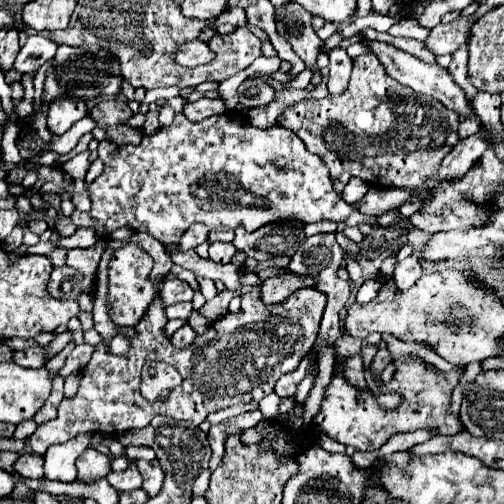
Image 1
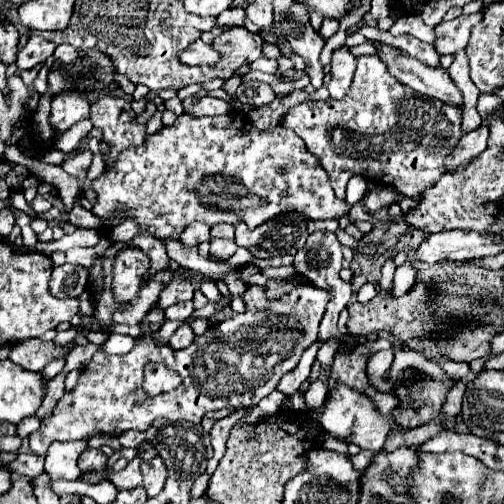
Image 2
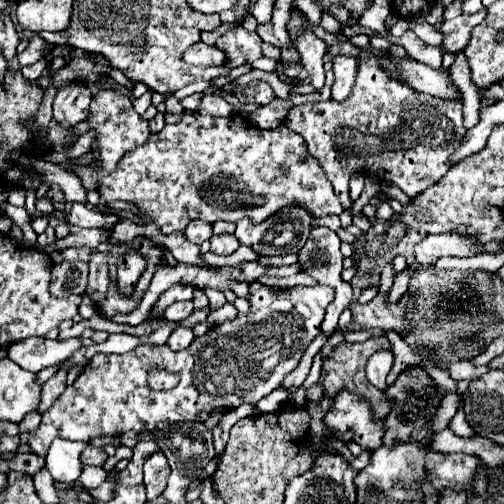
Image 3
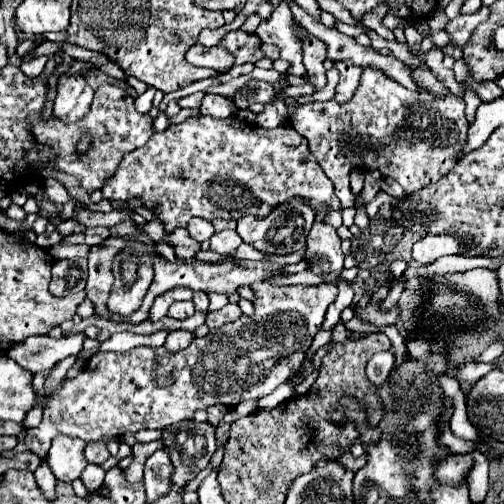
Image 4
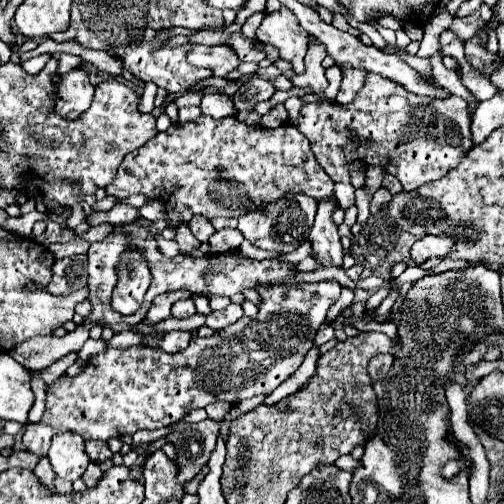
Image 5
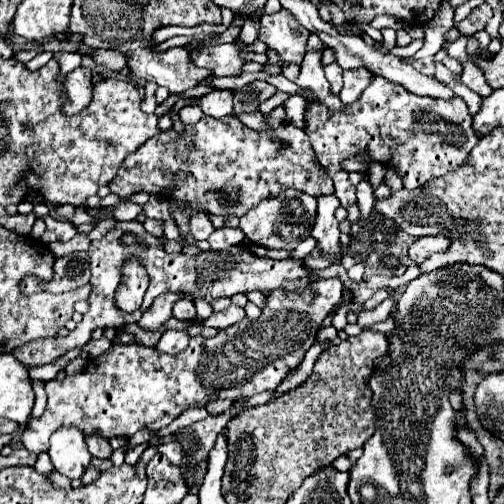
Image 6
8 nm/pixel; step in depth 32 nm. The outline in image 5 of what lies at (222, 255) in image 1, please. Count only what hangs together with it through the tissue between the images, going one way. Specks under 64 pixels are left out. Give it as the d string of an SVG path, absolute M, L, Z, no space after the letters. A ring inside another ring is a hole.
M222 228L218 232L214 232L210 236L210 250L214 254L220 254L220 252L228 252L232 248L238 248L240 246L240 236L242 232L240 230L234 230L234 228Z

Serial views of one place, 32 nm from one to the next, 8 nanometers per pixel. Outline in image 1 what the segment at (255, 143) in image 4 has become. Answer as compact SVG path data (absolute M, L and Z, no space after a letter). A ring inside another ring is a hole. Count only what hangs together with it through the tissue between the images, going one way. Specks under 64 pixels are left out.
M236 110L200 122L176 114L170 126L160 128L152 136L144 136L138 146L128 144L128 148L120 148L116 156L112 156L112 144L108 140L100 142L98 156L104 160L104 172L90 184L90 214L96 218L94 230L98 238L106 238L118 226L130 224L138 232L148 232L164 242L164 246L178 244L192 222L202 222L208 230L220 226L236 228L242 224L248 232L254 232L272 220L290 220L290 216L304 220L304 224L320 220L340 222L350 216L352 208L374 216L398 208L414 196L424 200L428 190L440 180L464 176L468 166L486 150L484 138L486 132L482 128L460 140L442 160L440 176L416 192L372 186L362 200L350 206L336 196L324 162L316 154L310 154L292 130L284 126L272 126L268 130L254 128Z

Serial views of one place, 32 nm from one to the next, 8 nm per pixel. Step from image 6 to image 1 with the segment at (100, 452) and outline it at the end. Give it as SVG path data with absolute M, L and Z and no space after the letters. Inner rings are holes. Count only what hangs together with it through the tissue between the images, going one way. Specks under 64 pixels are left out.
M88 448L80 456L80 460L76 462L76 466L78 466L78 480L90 484L94 480L104 478L110 472L110 458L104 456L104 454L100 454L94 448Z

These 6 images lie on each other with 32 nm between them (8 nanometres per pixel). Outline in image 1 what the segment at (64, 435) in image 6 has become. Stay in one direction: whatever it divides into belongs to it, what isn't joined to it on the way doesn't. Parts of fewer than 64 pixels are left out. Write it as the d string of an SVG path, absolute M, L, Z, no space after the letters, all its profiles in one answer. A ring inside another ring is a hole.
M78 436L64 444L52 444L44 456L44 476L48 480L74 482L78 478L76 460L90 446L90 436Z

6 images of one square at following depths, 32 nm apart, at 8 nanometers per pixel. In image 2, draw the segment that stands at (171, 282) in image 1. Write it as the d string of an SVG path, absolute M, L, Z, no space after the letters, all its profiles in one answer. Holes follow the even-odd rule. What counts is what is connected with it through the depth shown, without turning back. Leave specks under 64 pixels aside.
M174 280L168 288L164 288L164 292L160 294L158 300L158 308L166 310L168 306L176 304L176 302L184 302L184 300L192 300L194 294L194 286L190 282L182 282L182 280Z

